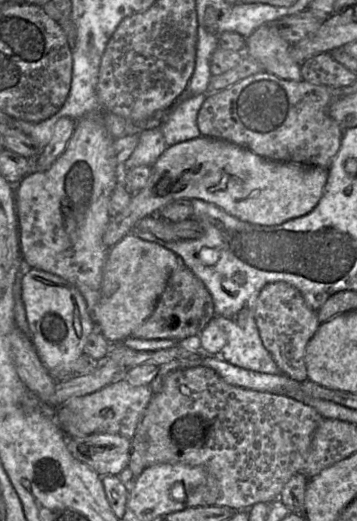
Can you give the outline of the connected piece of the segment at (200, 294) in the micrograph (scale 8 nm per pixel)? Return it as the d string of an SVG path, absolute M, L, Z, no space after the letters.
M178 256L154 311L133 331L131 337L181 340L199 334L214 316L214 303L209 290Z

